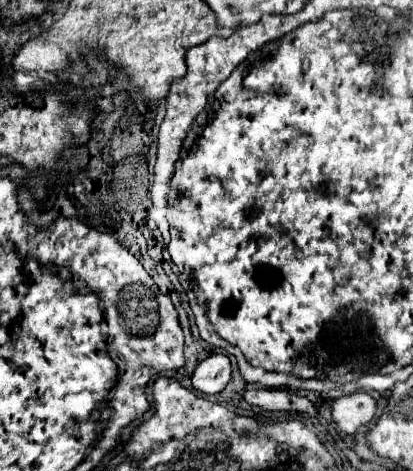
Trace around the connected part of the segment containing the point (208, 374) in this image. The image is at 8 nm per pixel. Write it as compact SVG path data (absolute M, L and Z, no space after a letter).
M210 355L196 367L192 375L192 385L200 393L214 395L226 387L226 383L230 381L230 373L232 367L226 355Z

